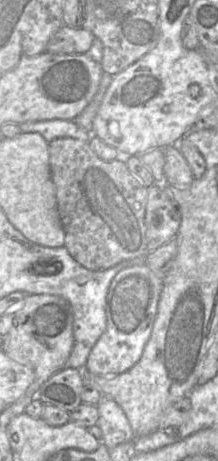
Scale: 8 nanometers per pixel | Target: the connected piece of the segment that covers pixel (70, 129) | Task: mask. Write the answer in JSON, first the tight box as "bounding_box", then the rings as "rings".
{"bounding_box":[19,120,91,143],"rings":[[[72,120],[30,121],[19,124],[22,133],[39,133],[47,143],[58,138],[73,138],[89,143],[91,134],[79,128]]]}

